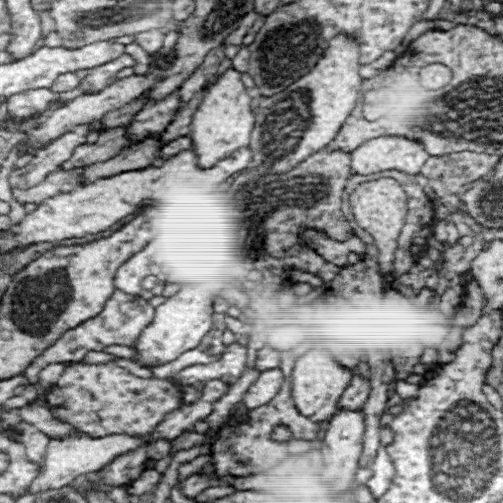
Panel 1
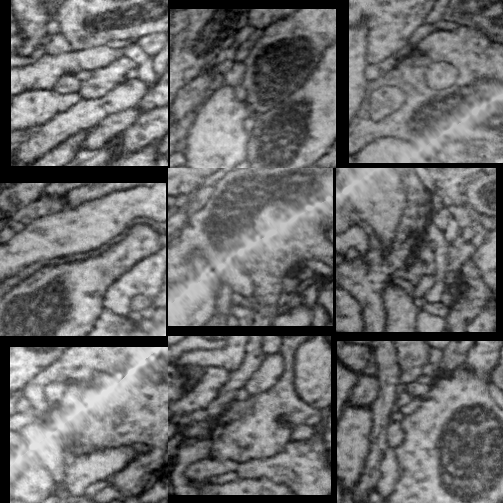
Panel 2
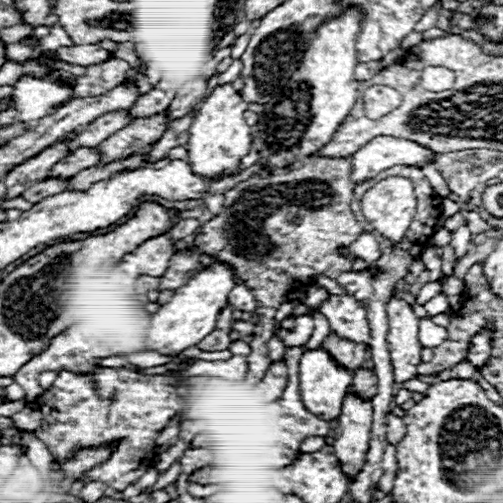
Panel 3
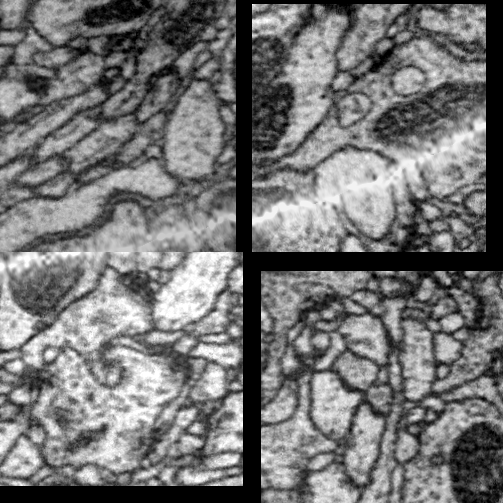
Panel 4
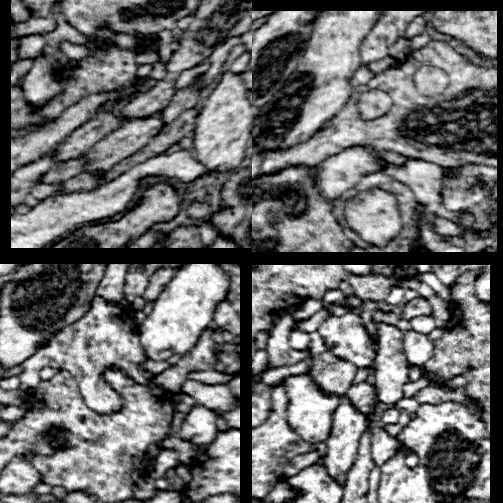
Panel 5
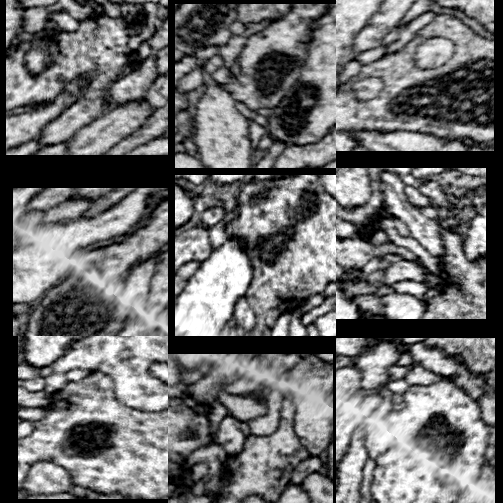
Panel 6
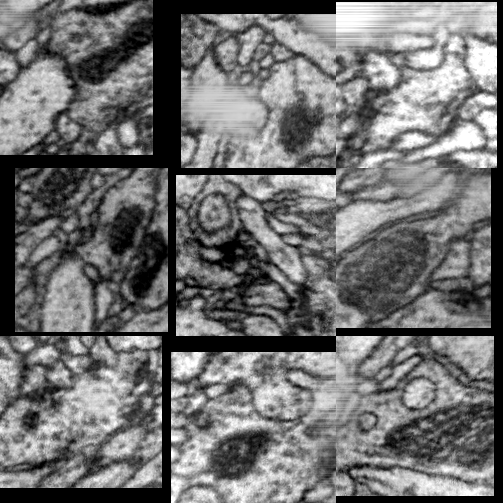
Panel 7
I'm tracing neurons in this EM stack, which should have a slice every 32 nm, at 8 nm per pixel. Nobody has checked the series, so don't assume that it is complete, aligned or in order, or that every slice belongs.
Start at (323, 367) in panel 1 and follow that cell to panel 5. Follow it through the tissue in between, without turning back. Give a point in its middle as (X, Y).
(312, 411)

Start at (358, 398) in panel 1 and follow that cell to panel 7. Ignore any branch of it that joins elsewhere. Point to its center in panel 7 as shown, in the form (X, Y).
(227, 54)

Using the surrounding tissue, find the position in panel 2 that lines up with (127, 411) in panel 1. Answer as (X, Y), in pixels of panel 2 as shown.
(143, 417)

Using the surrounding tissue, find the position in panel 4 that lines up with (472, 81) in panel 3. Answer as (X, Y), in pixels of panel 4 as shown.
(441, 83)

